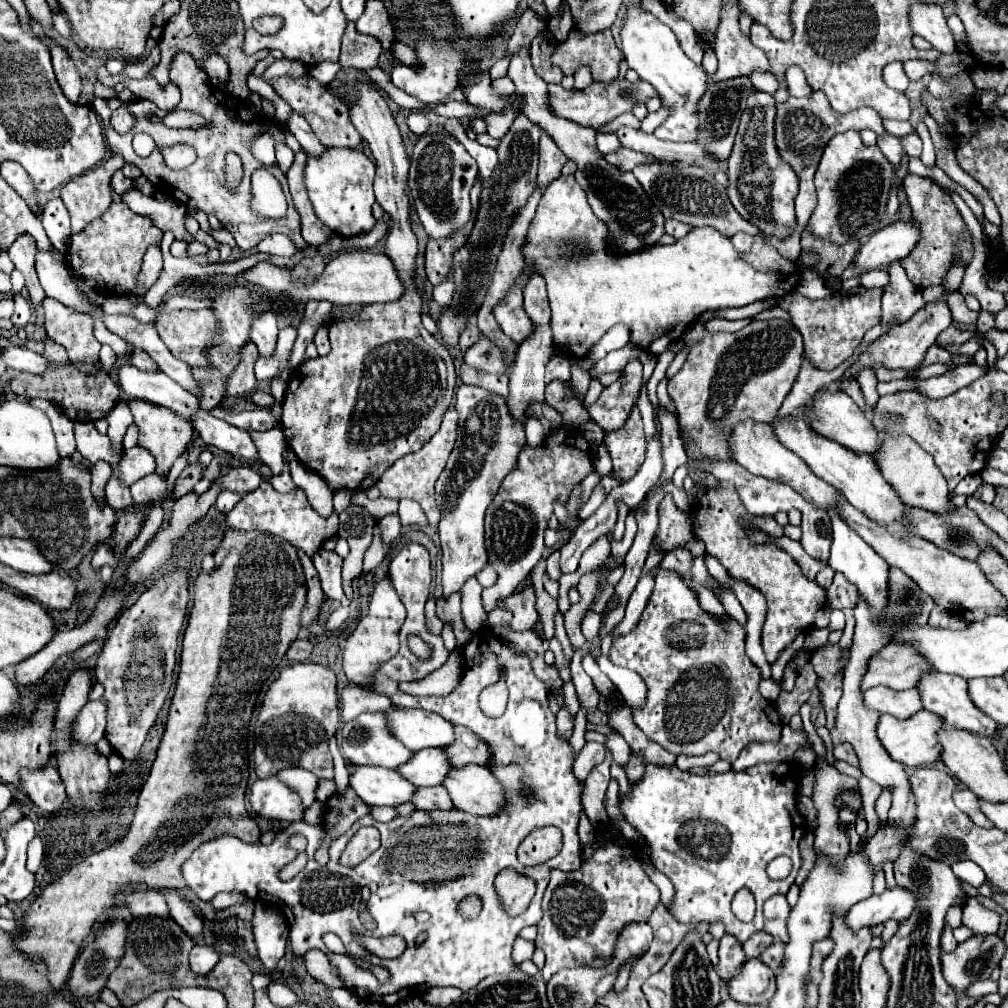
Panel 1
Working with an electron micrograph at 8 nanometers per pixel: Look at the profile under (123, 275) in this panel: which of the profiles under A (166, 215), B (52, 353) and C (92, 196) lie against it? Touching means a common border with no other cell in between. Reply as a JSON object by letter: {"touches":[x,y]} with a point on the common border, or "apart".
{"A":{"touches":[142,216]},"B":"apart","C":{"touches":[93,220]}}

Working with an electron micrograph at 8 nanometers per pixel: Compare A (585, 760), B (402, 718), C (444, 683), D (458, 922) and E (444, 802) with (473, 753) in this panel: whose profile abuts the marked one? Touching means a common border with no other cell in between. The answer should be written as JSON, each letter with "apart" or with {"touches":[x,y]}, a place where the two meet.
{"A":"apart","B":{"touches":[454,738]},"C":"apart","D":{"touches":[482,738]},"E":"apart"}

